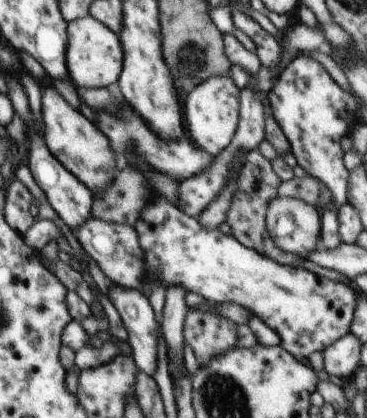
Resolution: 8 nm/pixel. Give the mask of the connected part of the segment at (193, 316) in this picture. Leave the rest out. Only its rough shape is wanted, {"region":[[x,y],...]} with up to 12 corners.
{"region":[[189,307],[185,343],[199,365],[237,345],[237,325]]}

